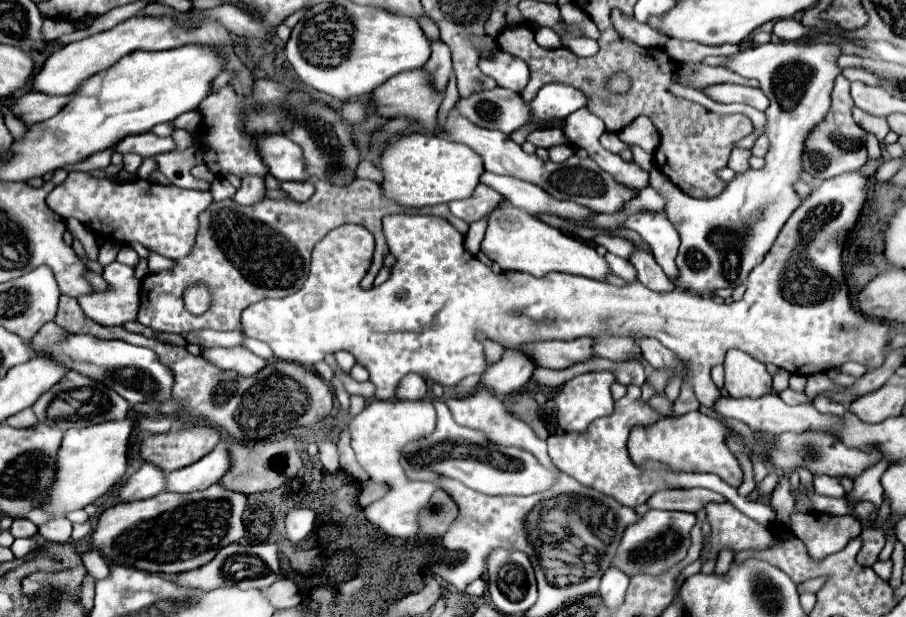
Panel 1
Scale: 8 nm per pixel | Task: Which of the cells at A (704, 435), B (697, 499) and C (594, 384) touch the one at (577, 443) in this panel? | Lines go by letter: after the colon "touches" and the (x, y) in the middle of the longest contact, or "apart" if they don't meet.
A: touches (667, 465)
B: touches (688, 488)
C: touches (590, 424)

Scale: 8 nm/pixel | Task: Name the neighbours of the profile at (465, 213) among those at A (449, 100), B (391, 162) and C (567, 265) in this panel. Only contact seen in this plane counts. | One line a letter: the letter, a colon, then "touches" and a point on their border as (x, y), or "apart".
A: apart
B: touches (464, 198)
C: touches (496, 208)

